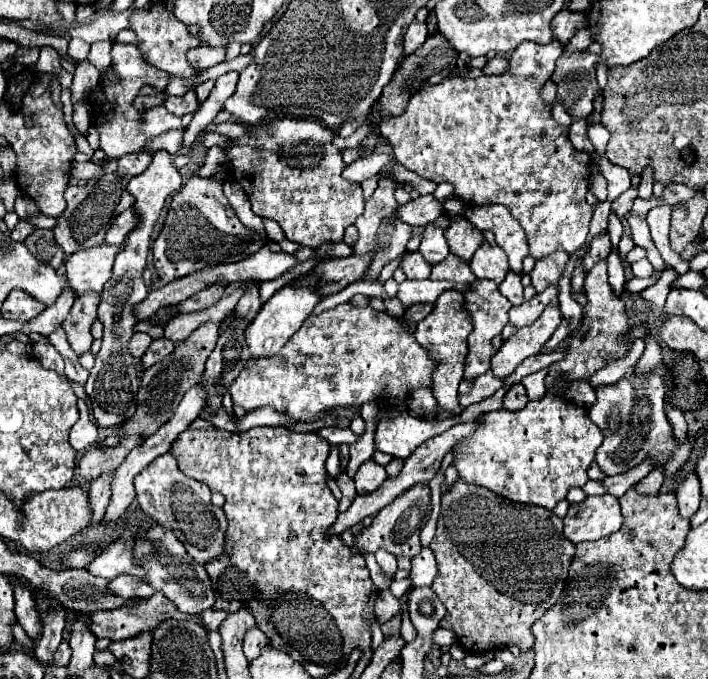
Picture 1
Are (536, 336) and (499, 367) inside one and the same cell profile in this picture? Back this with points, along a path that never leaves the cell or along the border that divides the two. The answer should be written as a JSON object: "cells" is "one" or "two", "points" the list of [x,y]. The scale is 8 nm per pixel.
{"cells":"one","points":[[536,338]]}

